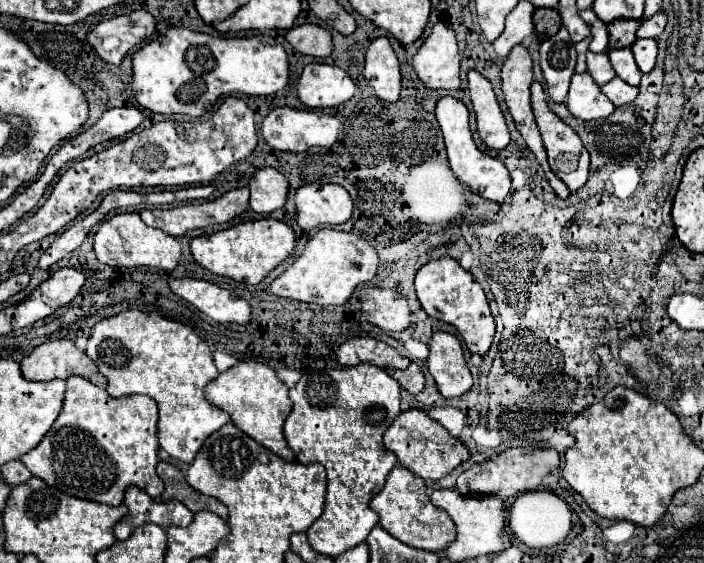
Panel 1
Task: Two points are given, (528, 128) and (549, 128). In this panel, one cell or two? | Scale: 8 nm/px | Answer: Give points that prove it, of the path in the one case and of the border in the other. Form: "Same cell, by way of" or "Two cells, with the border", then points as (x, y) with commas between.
Two cells, with the border (535, 82), (532, 82), (531, 85), (531, 103), (536, 124), (538, 124), (544, 146), (546, 147), (547, 159), (552, 172), (568, 185), (571, 192)

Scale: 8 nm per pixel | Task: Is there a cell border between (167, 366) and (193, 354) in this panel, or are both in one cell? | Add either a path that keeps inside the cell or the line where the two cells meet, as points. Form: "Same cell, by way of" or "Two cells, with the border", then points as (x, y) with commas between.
Same cell, by way of (176, 359), (190, 357)

